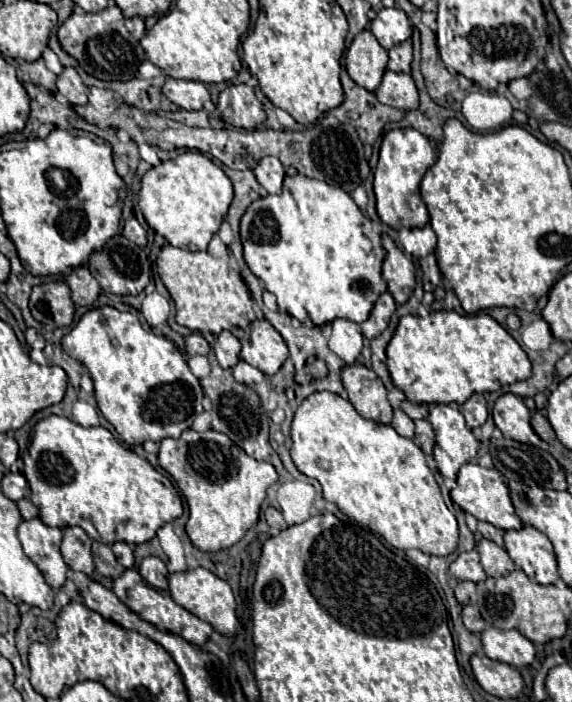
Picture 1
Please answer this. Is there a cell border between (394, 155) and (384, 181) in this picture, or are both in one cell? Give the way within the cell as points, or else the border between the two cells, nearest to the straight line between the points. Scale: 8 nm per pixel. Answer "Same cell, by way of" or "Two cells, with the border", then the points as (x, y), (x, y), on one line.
Same cell, by way of (393, 175)

